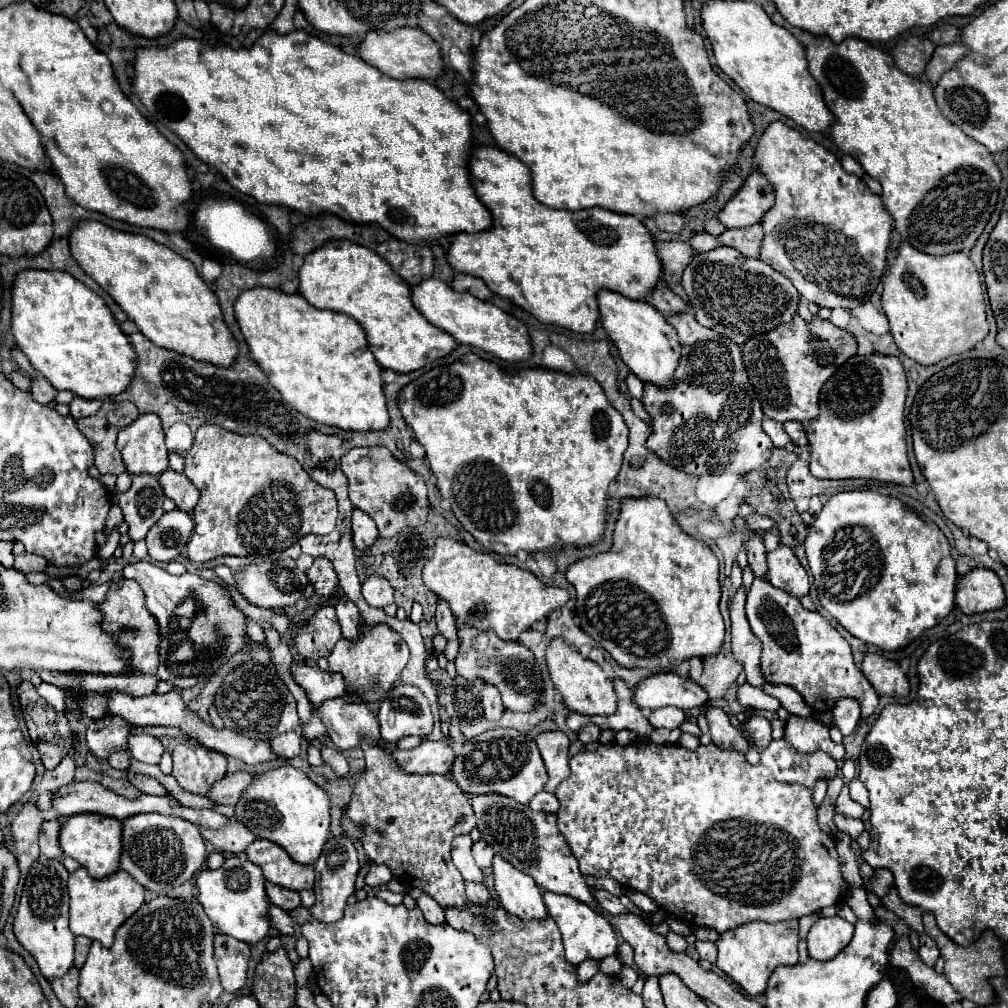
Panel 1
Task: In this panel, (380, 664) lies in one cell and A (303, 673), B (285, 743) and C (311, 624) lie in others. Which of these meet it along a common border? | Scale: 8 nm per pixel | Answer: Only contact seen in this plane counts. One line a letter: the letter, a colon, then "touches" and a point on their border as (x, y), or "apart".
A: touches (344, 679)
B: apart
C: touches (333, 646)

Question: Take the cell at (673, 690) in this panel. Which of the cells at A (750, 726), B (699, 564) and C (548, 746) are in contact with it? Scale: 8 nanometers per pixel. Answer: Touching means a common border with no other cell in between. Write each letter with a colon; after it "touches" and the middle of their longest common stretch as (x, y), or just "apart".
A: apart
B: touches (661, 671)
C: apart

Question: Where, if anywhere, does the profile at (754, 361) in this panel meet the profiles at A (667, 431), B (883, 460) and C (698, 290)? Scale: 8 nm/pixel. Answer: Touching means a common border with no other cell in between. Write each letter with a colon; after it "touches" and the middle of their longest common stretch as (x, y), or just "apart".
A: touches (750, 382)
B: touches (822, 387)
C: touches (769, 330)

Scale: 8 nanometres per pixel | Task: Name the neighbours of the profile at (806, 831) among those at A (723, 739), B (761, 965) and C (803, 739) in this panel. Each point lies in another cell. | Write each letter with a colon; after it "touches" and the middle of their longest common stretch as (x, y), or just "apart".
A: touches (728, 748)
B: touches (758, 920)
C: apart

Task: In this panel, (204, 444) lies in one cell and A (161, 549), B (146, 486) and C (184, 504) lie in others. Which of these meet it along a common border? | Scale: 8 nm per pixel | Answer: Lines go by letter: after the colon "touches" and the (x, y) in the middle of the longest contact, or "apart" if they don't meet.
A: touches (191, 533)
B: apart
C: touches (196, 486)

